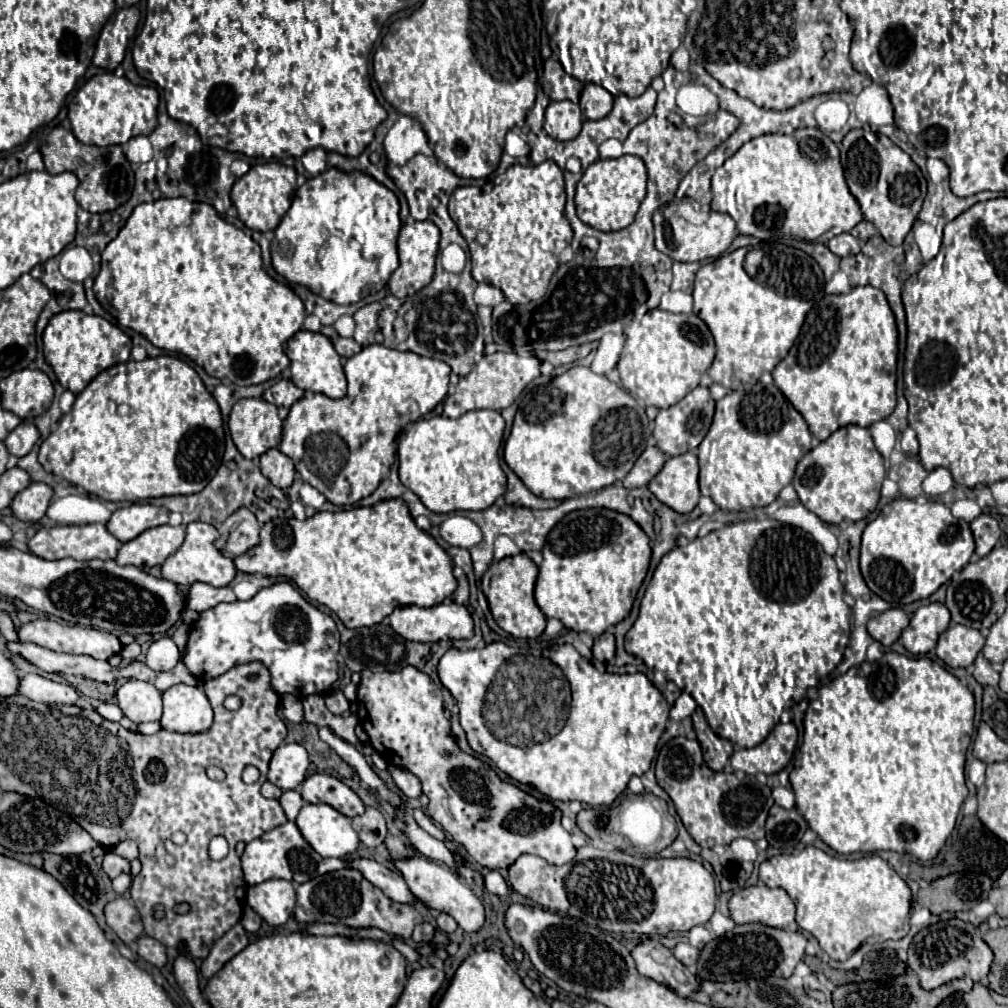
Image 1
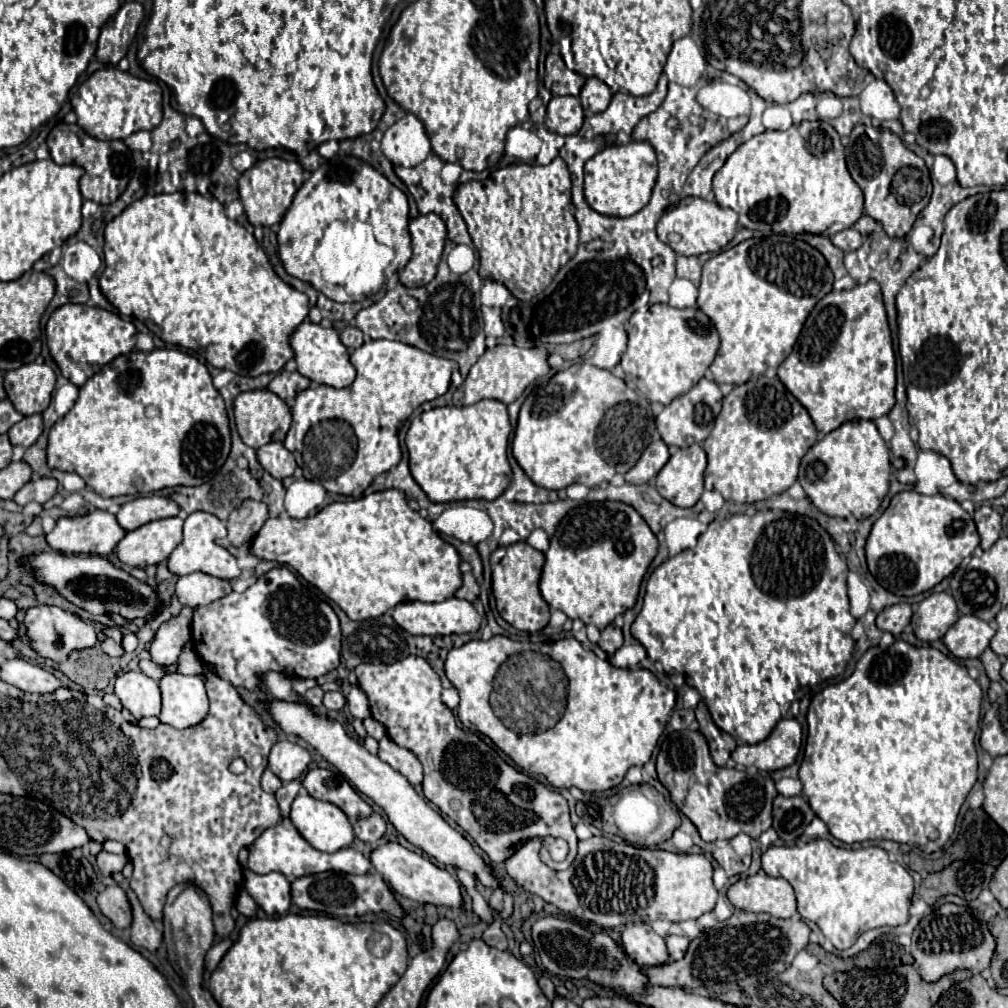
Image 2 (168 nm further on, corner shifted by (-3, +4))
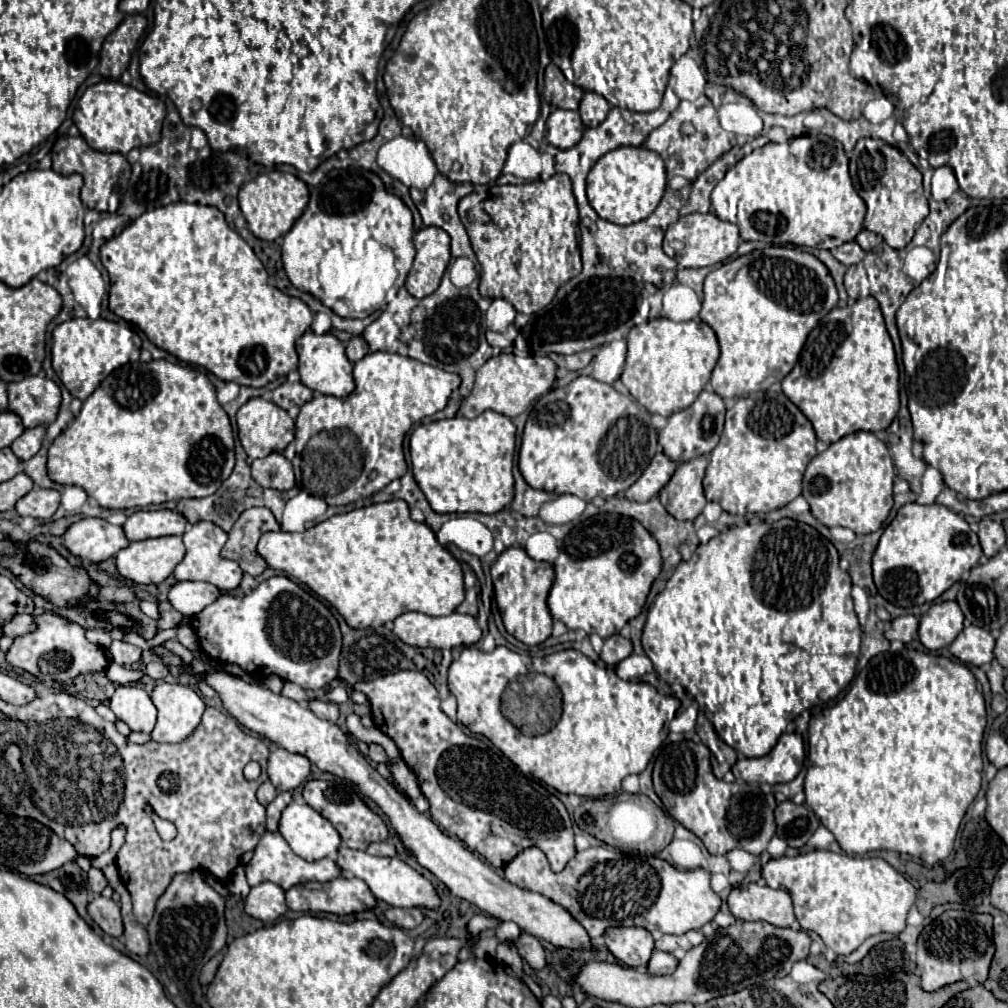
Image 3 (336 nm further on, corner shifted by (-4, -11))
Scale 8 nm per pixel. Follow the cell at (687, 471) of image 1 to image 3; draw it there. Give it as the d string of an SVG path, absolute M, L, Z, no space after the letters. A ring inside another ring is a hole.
M696 457L686 463L680 463L672 479L666 483L666 487L660 491L660 503L674 515L676 519L696 519L704 505L704 491L702 491L702 479L704 469L708 465L708 459Z

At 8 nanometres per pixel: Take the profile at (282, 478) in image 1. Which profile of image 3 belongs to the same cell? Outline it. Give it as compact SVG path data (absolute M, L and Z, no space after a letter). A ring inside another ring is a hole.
M270 453L264 459L256 459L252 463L252 477L270 489L288 491L294 487L294 471L290 461L282 453Z

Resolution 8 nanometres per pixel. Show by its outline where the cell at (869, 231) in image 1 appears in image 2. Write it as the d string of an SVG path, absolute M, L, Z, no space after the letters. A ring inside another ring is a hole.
M863 214L863 216L861 216L857 222L855 222L855 226L853 226L853 228L855 228L855 230L859 230L863 238L867 238L867 236L869 236L869 234L875 230L875 226L877 226L877 222L875 222L871 216Z

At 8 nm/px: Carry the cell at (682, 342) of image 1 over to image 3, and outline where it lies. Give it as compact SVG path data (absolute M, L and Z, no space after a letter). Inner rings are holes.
M699 313L690 320L696 321L674 323L660 317L638 331L634 327L628 335L628 357L620 378L630 395L650 413L670 417L690 407L710 381L710 373L720 357L716 333L700 321Z

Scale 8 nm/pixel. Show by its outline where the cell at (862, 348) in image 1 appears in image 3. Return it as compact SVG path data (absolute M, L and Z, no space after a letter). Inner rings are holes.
M874 297L858 299L852 307L834 307L808 335L798 363L782 381L784 395L810 419L816 437L826 445L848 433L888 429L898 413L898 363L886 331L880 305Z

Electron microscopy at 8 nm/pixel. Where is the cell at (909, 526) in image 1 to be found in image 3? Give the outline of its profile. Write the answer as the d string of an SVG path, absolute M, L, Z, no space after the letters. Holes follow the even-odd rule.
M906 503L898 509L892 523L884 529L872 557L872 573L878 593L898 607L914 607L938 599L950 589L964 571L972 569L982 557L978 535L958 513L934 505Z

